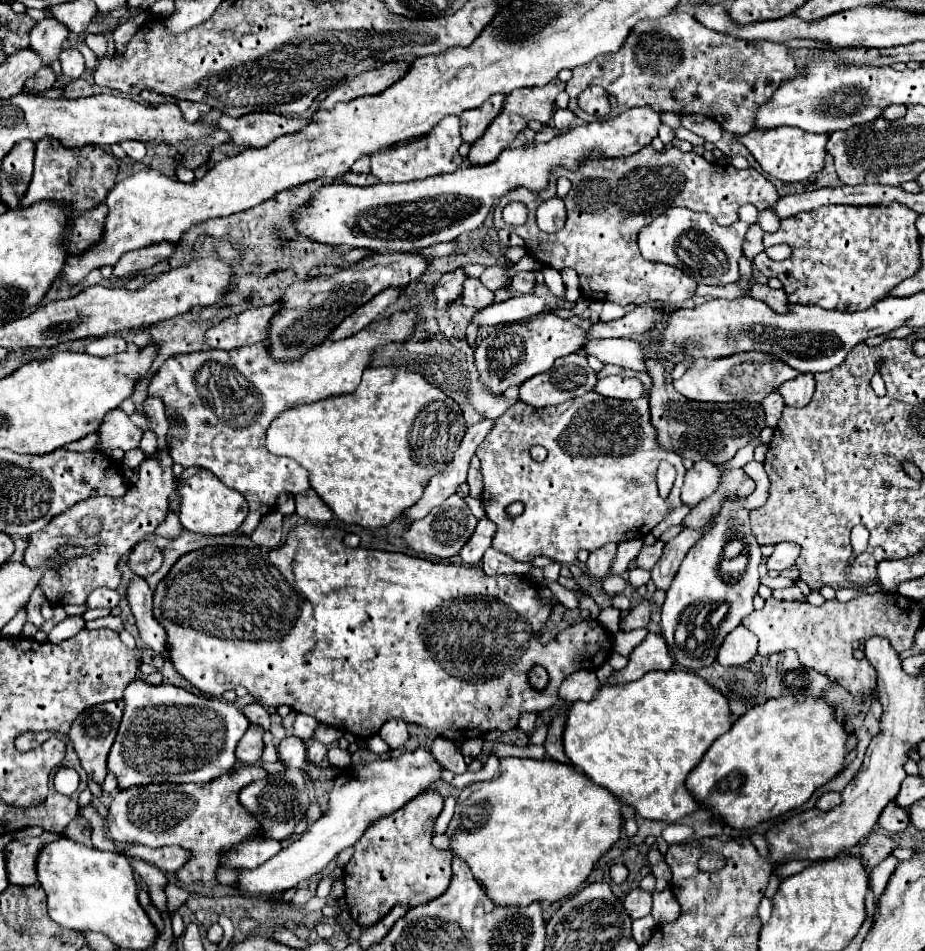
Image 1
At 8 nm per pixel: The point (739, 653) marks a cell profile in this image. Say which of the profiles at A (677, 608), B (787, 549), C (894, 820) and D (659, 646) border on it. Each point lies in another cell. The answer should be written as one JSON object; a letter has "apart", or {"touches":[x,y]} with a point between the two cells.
{"A":{"touches":[723,640]},"B":"apart","C":"apart","D":"apart"}

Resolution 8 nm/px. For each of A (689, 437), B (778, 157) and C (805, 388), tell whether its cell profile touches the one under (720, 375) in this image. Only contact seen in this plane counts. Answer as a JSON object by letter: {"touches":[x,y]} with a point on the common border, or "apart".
{"A":{"touches":[710,401]},"B":"apart","C":{"touches":[788,380]}}

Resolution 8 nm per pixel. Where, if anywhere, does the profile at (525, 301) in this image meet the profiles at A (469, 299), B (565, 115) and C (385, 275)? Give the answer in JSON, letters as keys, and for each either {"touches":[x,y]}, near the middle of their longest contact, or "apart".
{"A":{"touches":[486,307]},"B":"apart","C":"apart"}

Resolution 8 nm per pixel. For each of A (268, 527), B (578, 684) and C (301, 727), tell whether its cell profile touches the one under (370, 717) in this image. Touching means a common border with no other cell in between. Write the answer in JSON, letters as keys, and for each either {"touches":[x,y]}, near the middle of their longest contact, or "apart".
{"A":{"touches":[268,547]},"B":{"touches":[571,674]},"C":{"touches":[310,716]}}

